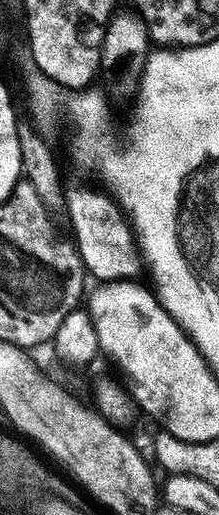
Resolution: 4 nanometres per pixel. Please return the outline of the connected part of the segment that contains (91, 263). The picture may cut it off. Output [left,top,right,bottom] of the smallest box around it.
[63,191,144,282]

